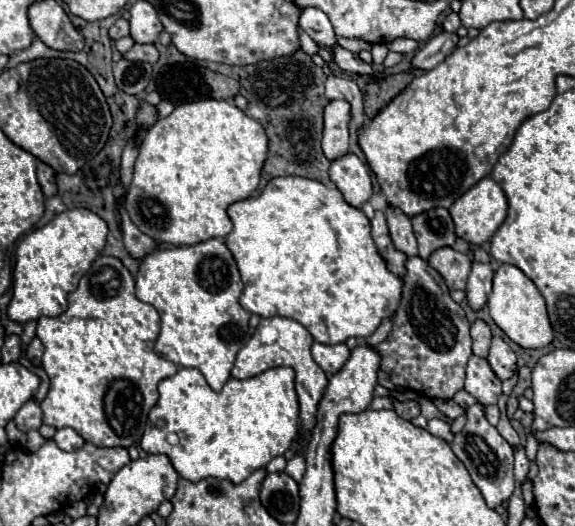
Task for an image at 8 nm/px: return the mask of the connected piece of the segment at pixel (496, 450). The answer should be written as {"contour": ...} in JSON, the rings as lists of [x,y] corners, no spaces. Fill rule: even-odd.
{"contour":[[[476,403],[476,405],[468,407],[466,417],[468,417],[468,421],[466,421],[464,429],[452,441],[452,451],[466,465],[466,469],[470,471],[472,481],[478,485],[478,489],[482,491],[482,495],[486,499],[486,505],[494,509],[502,501],[510,499],[510,495],[514,491],[514,475],[512,475],[514,457],[512,457],[512,449],[510,449],[508,441],[496,431],[496,427],[492,427],[488,423],[482,403]]]}

